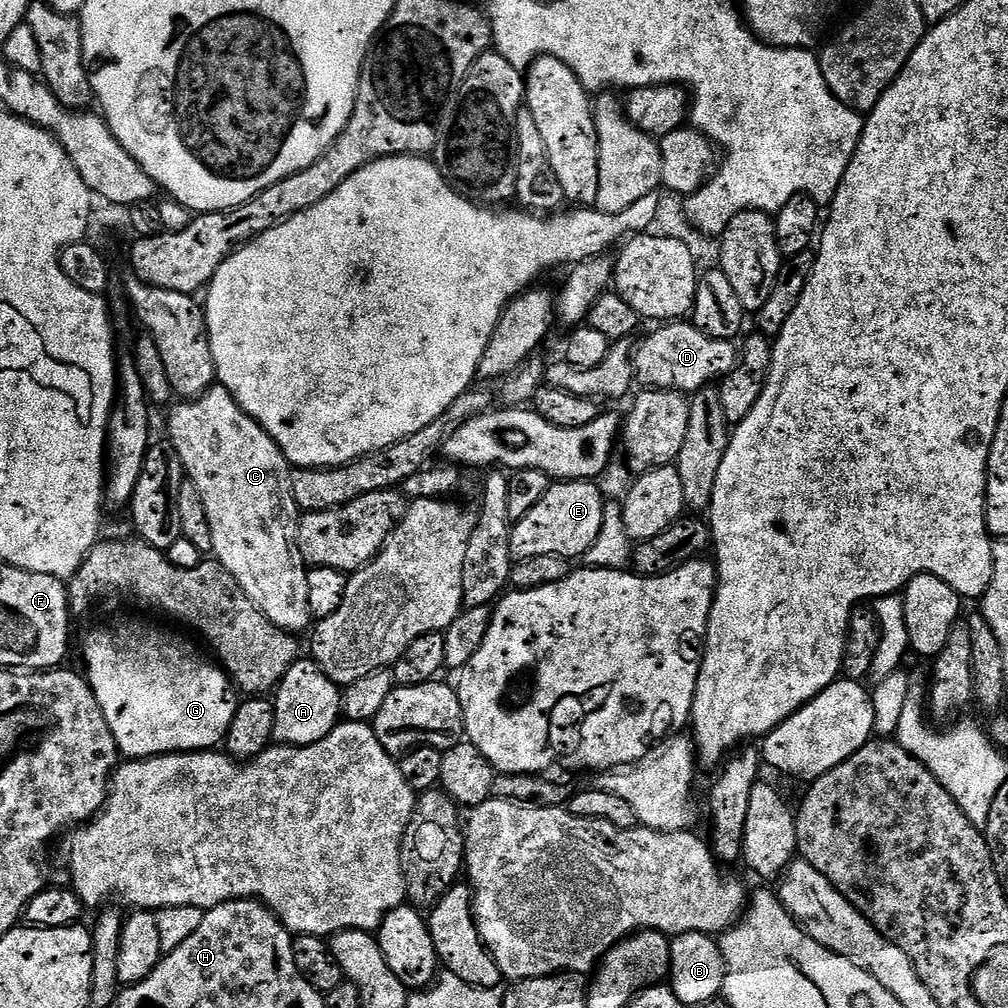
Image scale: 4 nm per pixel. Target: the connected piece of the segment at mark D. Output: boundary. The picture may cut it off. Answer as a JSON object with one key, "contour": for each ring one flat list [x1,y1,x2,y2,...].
{"contour":[[664,322,634,348,634,376,644,388,673,388,695,394,734,370,738,348,731,340,710,338,691,322]]}

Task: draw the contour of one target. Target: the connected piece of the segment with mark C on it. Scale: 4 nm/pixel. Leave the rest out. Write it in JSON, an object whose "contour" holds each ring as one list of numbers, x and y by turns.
{"contour":[[213,386,208,389,208,393,204,396,198,396,195,400,178,404,171,409,173,412,168,416,167,439,176,447,178,456,182,458,185,477,195,486,198,494,202,494,202,506,206,506,206,518,210,518,210,534,214,534,214,546,211,555,214,557,215,563,222,565,236,579,238,586,242,586,242,590,246,590,250,602,254,602,254,606,258,606,258,610,262,610,262,614,266,614,266,618,270,618,270,622,274,622,274,626,284,628,287,632,293,634,301,634,300,632,304,631,307,633,314,624,310,614,310,601,306,598,306,578,308,577,309,567,305,564,302,554,298,550,298,526,302,513,294,502,294,494,292,493,294,472,288,460,282,454,280,447,274,442,274,438,270,438,270,434,266,434,266,430,259,422,244,413,242,406,238,406,238,402,229,394,227,388]]}

